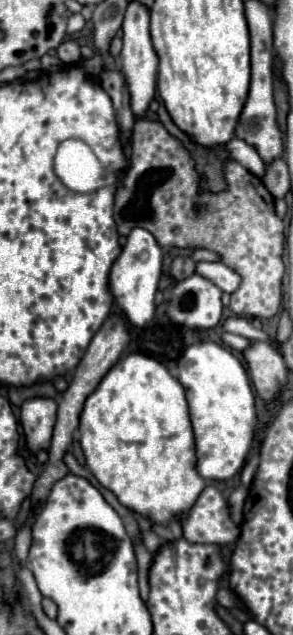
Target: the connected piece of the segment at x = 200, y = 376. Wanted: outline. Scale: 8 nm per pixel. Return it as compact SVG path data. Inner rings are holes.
M215 342L189 346L179 358L177 370L189 404L197 472L205 480L229 480L245 464L257 424L255 396L249 376L239 358L235 358L229 348Z

